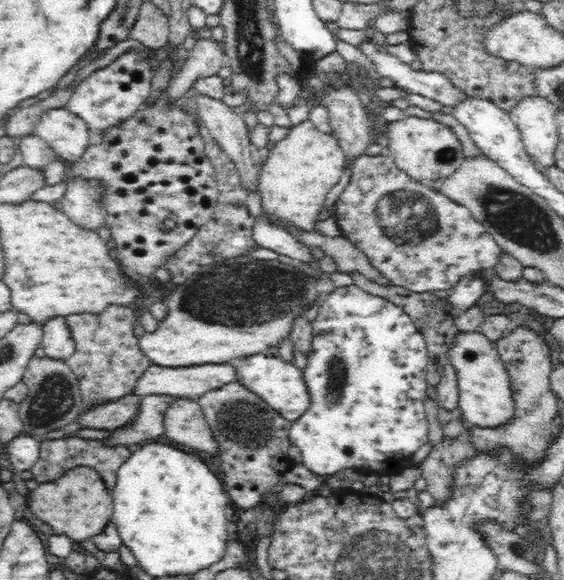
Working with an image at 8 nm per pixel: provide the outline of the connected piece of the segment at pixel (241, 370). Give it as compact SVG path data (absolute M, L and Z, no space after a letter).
M268 351L254 355L244 355L232 362L233 377L253 395L260 397L274 411L291 422L298 419L308 409L308 388L302 377L302 370L279 356L271 356Z

